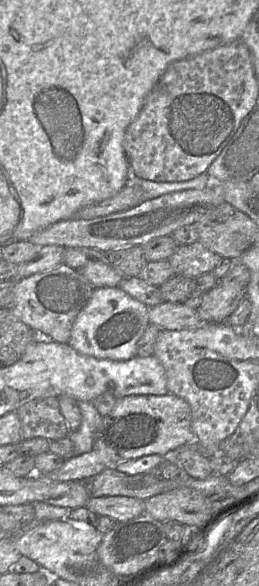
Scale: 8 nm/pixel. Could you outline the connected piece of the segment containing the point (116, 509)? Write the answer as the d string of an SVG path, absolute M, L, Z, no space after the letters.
M126 496L91 497L84 507L98 516L108 516L117 522L127 522L145 514L145 501Z

